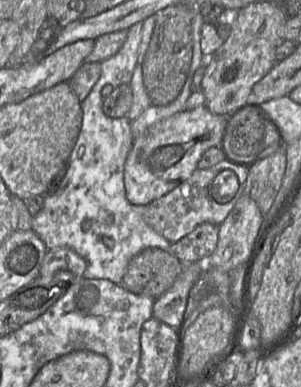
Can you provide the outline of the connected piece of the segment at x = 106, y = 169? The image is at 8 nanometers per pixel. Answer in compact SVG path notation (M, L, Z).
M143 22L127 29L127 38L119 52L102 62L101 76L88 96L81 102L83 113L79 136L70 154L62 176L52 184L52 190L44 195L44 204L37 216L32 219L31 230L45 243L48 250L67 247L79 254L87 263L83 278L106 279L120 284L130 260L147 248L169 251L171 244L163 236L152 230L144 221L143 207L132 205L126 198L124 187L124 166L133 146L130 120L109 118L103 113L101 94L103 86L117 87L130 84L137 65L138 49L142 39Z

